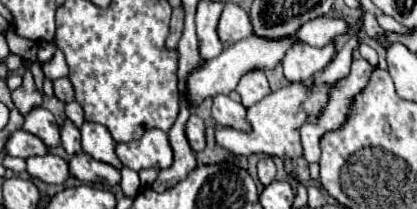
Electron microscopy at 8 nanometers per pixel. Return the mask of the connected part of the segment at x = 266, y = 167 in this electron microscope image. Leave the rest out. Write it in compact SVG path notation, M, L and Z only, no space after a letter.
M263 156L259 160L259 164L257 164L257 176L259 176L259 180L261 180L263 186L267 186L267 184L273 182L273 178L275 178L275 162L273 162L271 156Z

